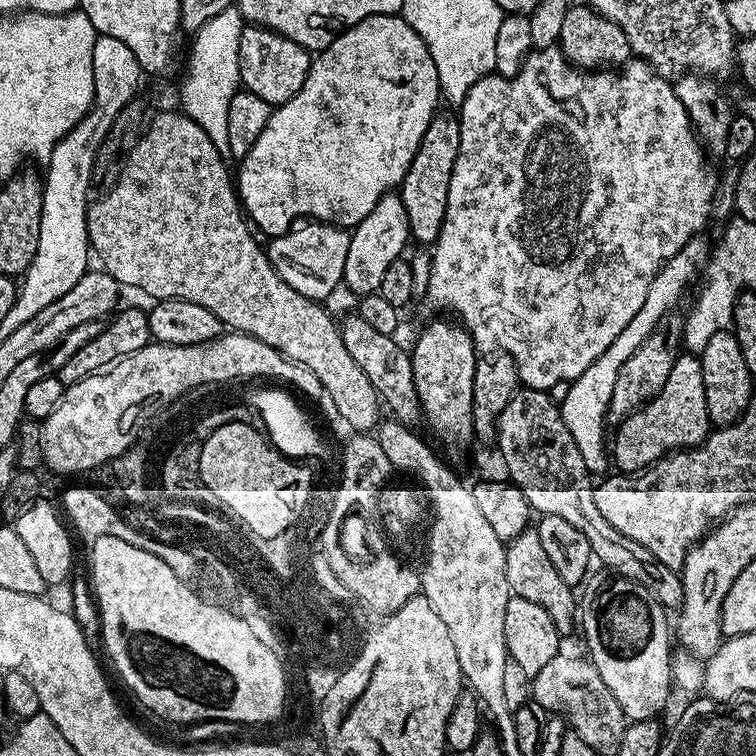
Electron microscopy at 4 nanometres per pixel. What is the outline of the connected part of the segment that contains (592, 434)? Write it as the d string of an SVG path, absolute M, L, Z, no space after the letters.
M629 330L618 334L618 338L614 338L614 342L610 342L609 348L602 353L602 358L590 362L590 366L586 366L583 374L567 385L568 393L565 394L564 400L559 401L560 413L566 422L566 430L574 434L574 442L578 442L578 450L582 450L582 462L586 462L588 471L593 474L604 471L607 473L608 464L610 468L610 456L605 451L606 440L604 444L606 417L610 398L614 394L614 382L618 378L618 370L622 362L626 362L626 358L630 358L630 354L634 354L634 350L638 350L638 346L642 346L644 341L645 333L636 331Z

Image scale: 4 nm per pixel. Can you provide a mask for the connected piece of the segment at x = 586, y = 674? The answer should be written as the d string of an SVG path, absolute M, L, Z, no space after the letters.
M561 654L550 658L536 676L531 677L531 699L549 708L552 714L559 714L566 721L567 727L577 732L582 742L594 746L598 754L615 753L618 742L626 727L626 717L618 698L610 694L610 686L602 682L602 674L592 665L591 659L580 656Z

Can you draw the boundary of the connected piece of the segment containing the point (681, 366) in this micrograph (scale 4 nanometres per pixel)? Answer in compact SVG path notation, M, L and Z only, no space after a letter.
M696 354L677 355L674 366L670 370L670 378L666 378L666 386L654 399L648 401L643 408L629 414L615 429L616 441L611 441L610 456L621 473L635 474L643 472L650 464L662 459L664 455L677 450L694 448L707 438L710 431L710 421L706 410L706 386L702 386L702 370L700 357Z

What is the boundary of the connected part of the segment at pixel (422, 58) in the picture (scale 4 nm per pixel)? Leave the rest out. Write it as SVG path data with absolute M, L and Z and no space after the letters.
M403 15L371 16L352 28L345 28L334 42L330 42L330 46L313 55L312 65L306 74L306 82L302 82L302 90L298 90L298 94L294 94L294 98L290 98L285 104L273 107L266 128L258 135L258 140L254 142L249 153L239 161L240 176L238 172L234 187L247 219L257 229L260 227L268 238L281 236L293 224L305 218L319 220L322 224L335 224L337 228L345 230L355 228L358 222L362 222L362 218L366 218L366 214L370 214L370 210L374 210L374 206L378 206L378 202L384 196L399 189L410 162L414 162L414 154L418 154L418 146L422 142L422 134L426 134L426 126L430 126L433 116L437 115L436 103L441 103L441 100L442 93L434 58L430 58L430 50L420 37L419 31L411 28L405 22Z

